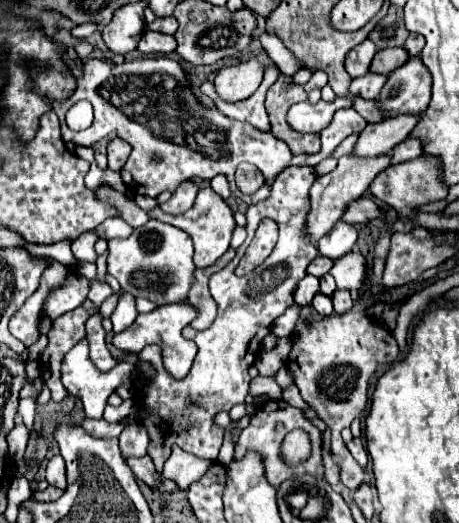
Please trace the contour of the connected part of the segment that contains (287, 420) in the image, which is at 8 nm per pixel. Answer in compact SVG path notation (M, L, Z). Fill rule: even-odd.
M270 400L270 402L266 402L264 406L260 406L258 412L256 412L256 416L250 420L248 428L242 430L242 434L240 434L238 442L236 442L236 458L242 458L248 450L256 450L256 452L260 452L260 454L264 456L266 478L268 478L268 482L270 482L272 486L276 486L276 488L278 488L280 482L284 482L286 478L302 476L302 474L306 474L306 472L310 472L310 474L314 474L314 476L324 476L324 466L322 466L322 456L320 456L320 432L318 432L318 428L314 428L314 426L302 416L302 410L286 404L284 400L278 400L278 402ZM296 428L304 430L304 432L310 436L312 450L310 450L310 458L308 458L306 462L300 462L300 464L296 464L296 466L288 466L288 464L282 460L282 456L280 456L280 446L282 446L284 436L286 436L288 432L296 430Z

